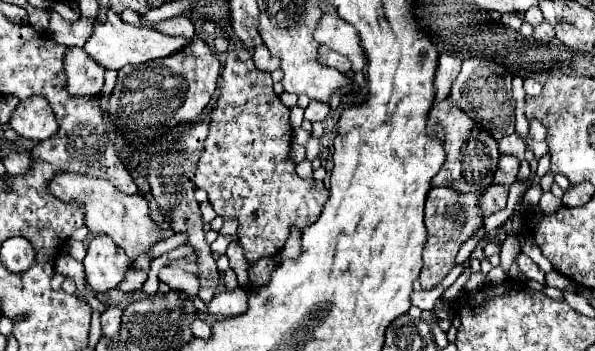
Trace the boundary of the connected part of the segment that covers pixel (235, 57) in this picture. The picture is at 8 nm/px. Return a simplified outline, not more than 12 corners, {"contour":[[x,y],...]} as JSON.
{"contour":[[250,50],[218,78],[194,178],[250,264],[314,224],[290,108]]}

